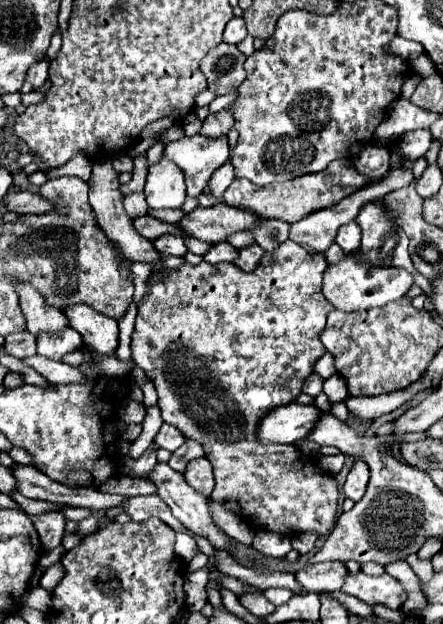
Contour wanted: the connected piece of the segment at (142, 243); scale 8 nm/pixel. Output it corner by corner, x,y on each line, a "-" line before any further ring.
98,160
94,162
92,166
92,174
88,178
88,202
96,214
96,220
100,224
100,228
104,230
104,234
114,240
120,250
124,252
124,256
128,260
140,260
140,262
150,262
152,264
152,270
162,270
162,266
158,264
158,252
156,248
152,246
150,240
142,238
140,234
136,234
134,226
132,226
132,220
128,218
126,210
124,210
124,204
122,204
122,194
120,194
120,182
118,182
118,172
112,168
112,162
110,160

